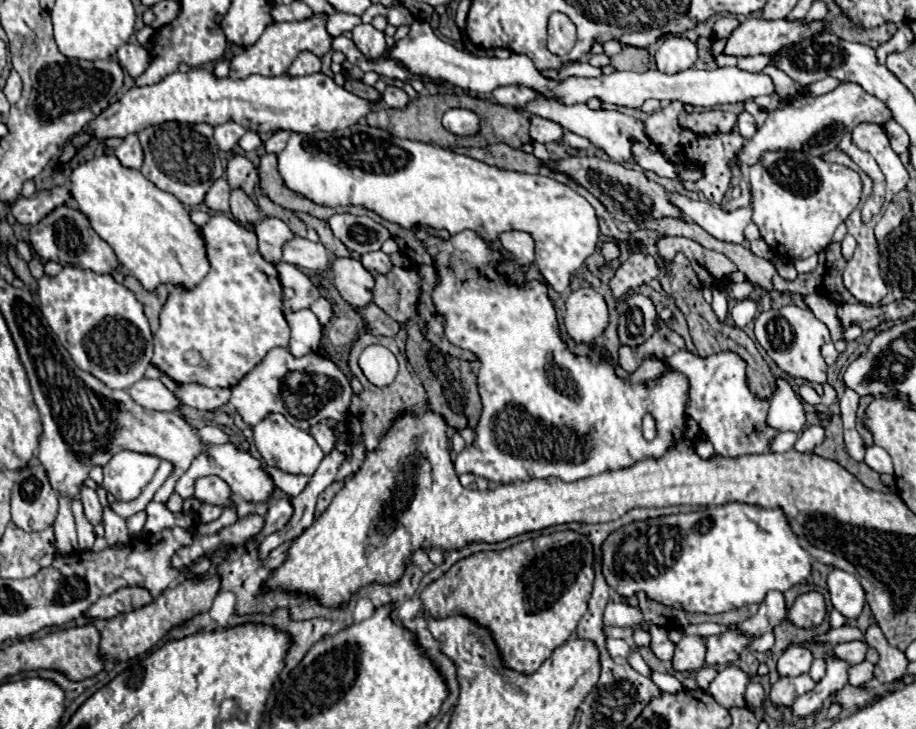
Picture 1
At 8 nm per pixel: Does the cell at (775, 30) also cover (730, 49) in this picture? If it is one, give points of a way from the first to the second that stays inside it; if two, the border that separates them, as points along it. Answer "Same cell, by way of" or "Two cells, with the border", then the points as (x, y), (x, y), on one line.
Same cell, by way of (755, 43)

